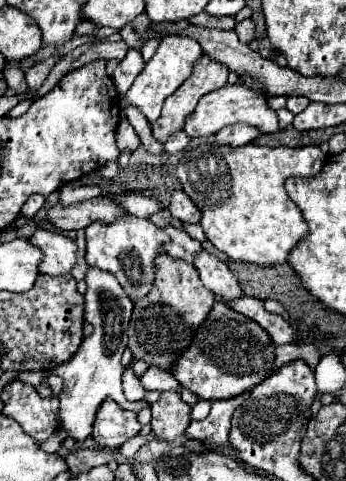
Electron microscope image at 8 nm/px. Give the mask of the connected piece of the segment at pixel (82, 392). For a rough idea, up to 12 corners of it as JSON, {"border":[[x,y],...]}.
{"border":[[87,269],[85,321],[93,333],[67,363],[63,427],[91,435],[97,407],[127,401],[121,355],[133,309],[115,275]]}

